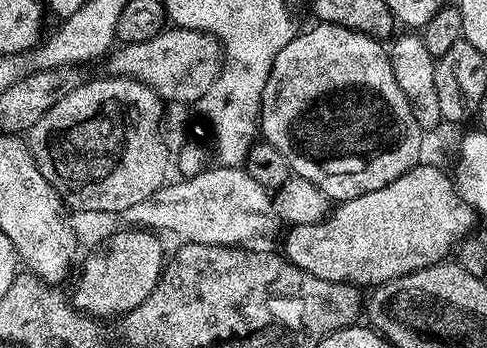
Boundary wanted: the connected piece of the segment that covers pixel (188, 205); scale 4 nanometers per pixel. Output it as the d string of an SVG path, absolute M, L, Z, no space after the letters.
M213 165L195 176L178 180L162 185L159 191L152 192L142 202L125 208L119 215L120 220L123 220L122 224L128 228L142 228L156 233L171 231L186 244L195 242L207 243L209 246L234 247L247 245L247 242L257 237L271 235L279 225L281 226L281 219L277 216L276 204L270 190L256 181L255 177L251 177L242 166Z

